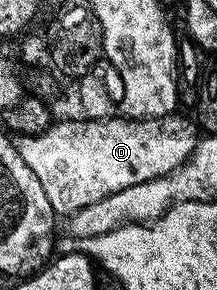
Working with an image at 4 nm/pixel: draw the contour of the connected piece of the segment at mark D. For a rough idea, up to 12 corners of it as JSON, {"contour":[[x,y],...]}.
{"contour":[[179,113],[18,136],[56,216],[167,175],[201,138]]}

